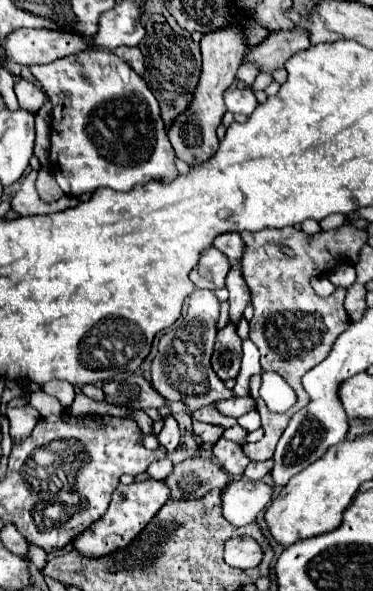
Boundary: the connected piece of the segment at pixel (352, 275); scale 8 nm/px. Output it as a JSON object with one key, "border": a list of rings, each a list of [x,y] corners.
{"border":[[[338,266],[336,270],[332,270],[328,274],[328,280],[334,286],[342,286],[342,288],[350,288],[356,282],[356,272],[352,266]]]}

